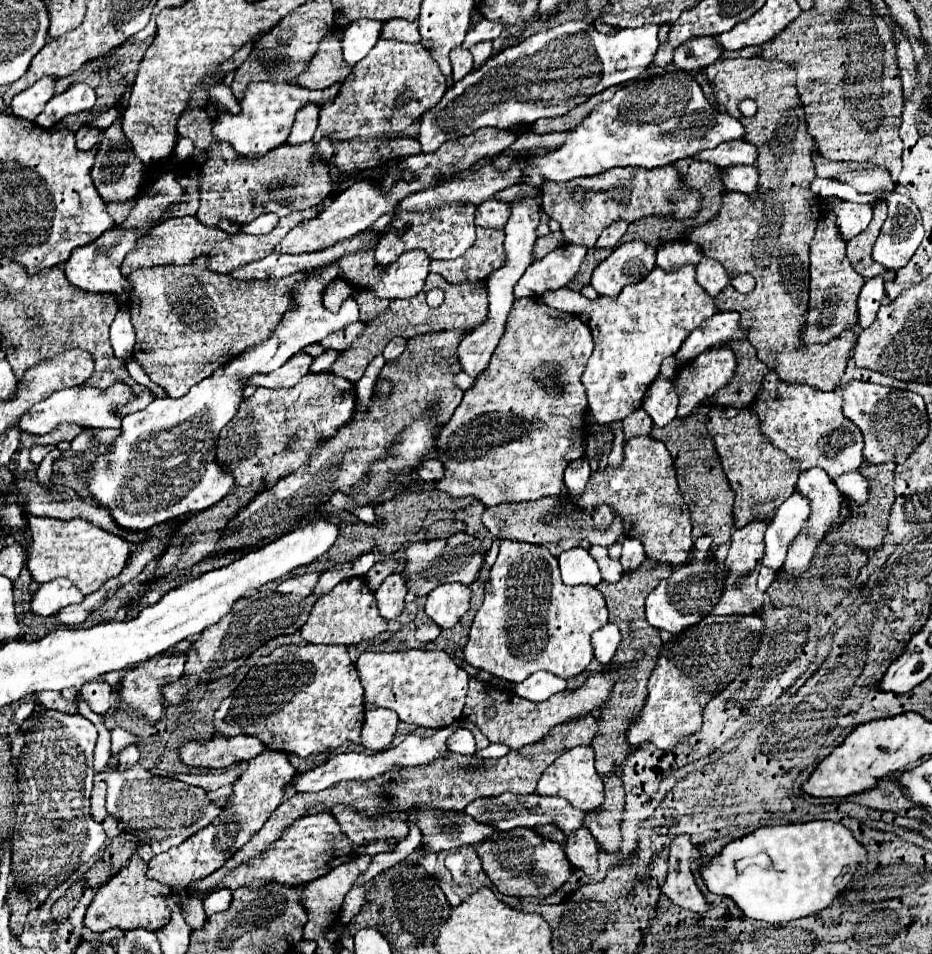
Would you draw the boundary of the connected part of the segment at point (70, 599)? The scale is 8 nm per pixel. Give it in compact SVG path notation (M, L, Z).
M57 578L47 584L41 584L37 594L31 598L31 610L39 616L53 616L59 612L63 606L77 604L85 596L81 594L79 588L73 586L71 580L67 578Z

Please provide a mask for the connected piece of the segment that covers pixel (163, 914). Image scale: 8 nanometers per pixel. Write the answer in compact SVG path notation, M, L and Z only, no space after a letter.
M133 856L127 862L127 866L115 874L115 878L111 878L105 886L97 890L85 912L85 926L93 932L105 932L109 928L123 928L123 930L143 928L155 932L157 928L165 926L171 918L171 912L163 902L163 896L169 894L171 890L159 882L149 880L145 876L145 870L147 864L139 856Z

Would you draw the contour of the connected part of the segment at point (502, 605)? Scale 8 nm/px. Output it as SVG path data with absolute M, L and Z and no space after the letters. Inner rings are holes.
M499 538L499 554L491 570L491 580L485 588L485 600L471 624L463 658L475 668L483 668L497 678L523 682L531 674L545 670L559 678L571 678L583 672L593 658L591 634L607 624L607 606L603 594L595 586L565 586L561 582L557 558L547 548L529 542Z

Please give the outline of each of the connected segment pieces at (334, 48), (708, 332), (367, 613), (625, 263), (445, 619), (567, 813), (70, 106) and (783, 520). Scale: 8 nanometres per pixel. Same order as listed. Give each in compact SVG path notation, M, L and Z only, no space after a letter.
M333 28L321 42L315 58L311 60L305 74L301 74L295 82L305 88L329 88L335 82L343 84L345 78L353 72L353 66L349 66L343 60L341 54L341 28Z
M719 312L709 322L703 322L697 330L693 330L674 356L678 366L681 366L693 360L703 350L735 338L747 338L747 330L739 324L739 314Z
M361 576L361 578L347 578L345 582L339 582L329 594L321 596L313 604L307 622L301 626L301 638L311 644L351 646L363 640L373 640L385 630L387 630L387 620L377 612L375 594L369 590L367 580Z
M641 240L625 242L593 270L591 284L599 296L617 298L625 286L641 282L653 268L655 248L645 246Z
M461 582L441 584L429 592L425 602L427 616L441 628L453 628L469 610L471 588Z
M501 794L495 798L479 798L473 800L469 808L463 810L465 814L469 814L473 820L481 822L481 824L489 824L497 830L513 830L517 826L525 826L525 828L533 828L533 826L543 826L543 824L553 824L557 826L565 836L575 834L579 828L585 826L585 812L573 808L569 802L565 802L565 798L557 798L557 796L537 796L537 794Z
M71 84L63 94L55 94L45 110L35 118L35 122L41 128L51 128L59 120L63 120L69 114L85 112L95 106L95 90L89 88L87 84Z
M793 492L791 498L779 506L775 518L771 520L771 526L765 532L763 564L767 568L781 568L791 542L797 538L797 534L805 528L805 522L809 520L809 510L809 500L801 498L801 494L797 492Z

